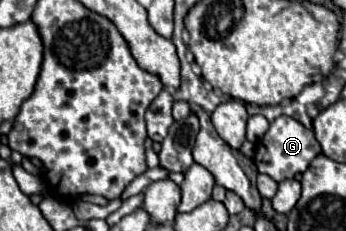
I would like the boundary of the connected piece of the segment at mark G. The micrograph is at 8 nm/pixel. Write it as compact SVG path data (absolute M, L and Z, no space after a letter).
M279 116L271 122L267 134L261 140L261 150L255 152L255 166L261 174L271 176L275 182L303 174L309 168L309 162L321 154L321 144L317 142L313 130L307 130L301 122L291 116Z

